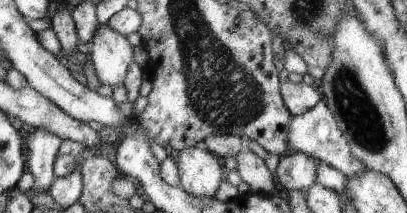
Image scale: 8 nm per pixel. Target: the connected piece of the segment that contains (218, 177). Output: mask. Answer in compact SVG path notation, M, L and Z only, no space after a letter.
M204 145L192 146L172 153L179 169L180 187L196 197L213 197L225 180L223 160L209 152Z

